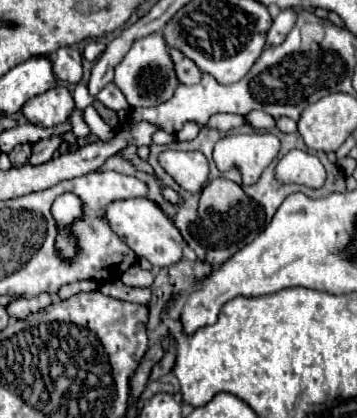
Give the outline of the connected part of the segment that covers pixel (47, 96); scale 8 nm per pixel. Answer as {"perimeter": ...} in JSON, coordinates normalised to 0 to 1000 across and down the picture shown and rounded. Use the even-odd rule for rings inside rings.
{"perimeter":[[[148,208],[132,222],[81,237],[59,266],[92,299],[154,304],[193,285],[204,256],[210,246],[199,222],[182,208]]]}

